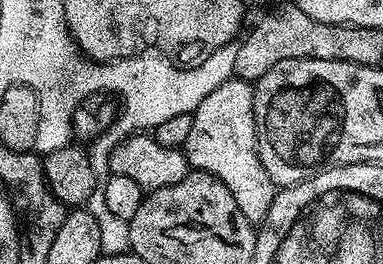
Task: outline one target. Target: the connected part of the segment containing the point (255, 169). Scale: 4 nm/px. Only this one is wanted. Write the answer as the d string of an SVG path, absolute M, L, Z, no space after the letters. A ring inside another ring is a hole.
M235 77L218 85L192 112L190 135L186 137L182 150L188 158L189 168L204 171L222 181L222 185L230 189L230 197L234 197L238 209L242 209L242 217L256 225L268 212L278 187L262 169L257 155L252 89L251 82Z

